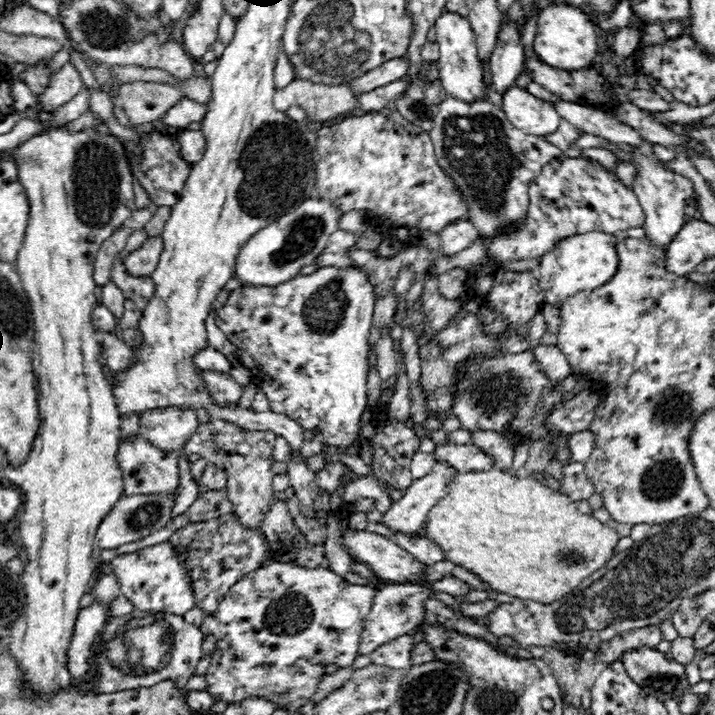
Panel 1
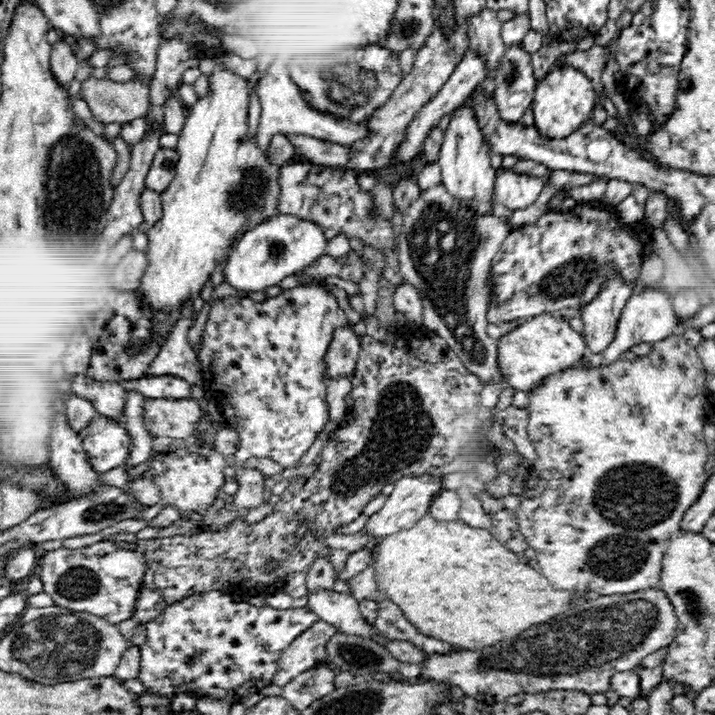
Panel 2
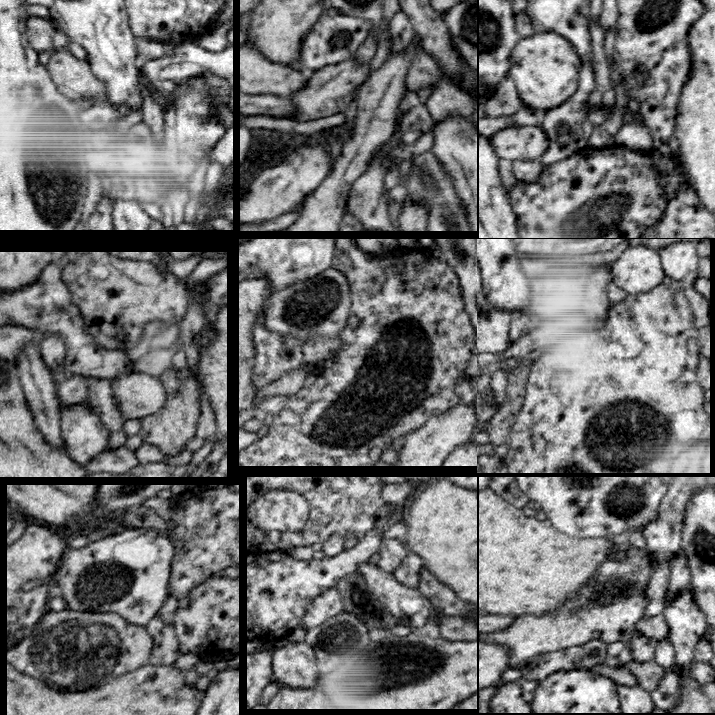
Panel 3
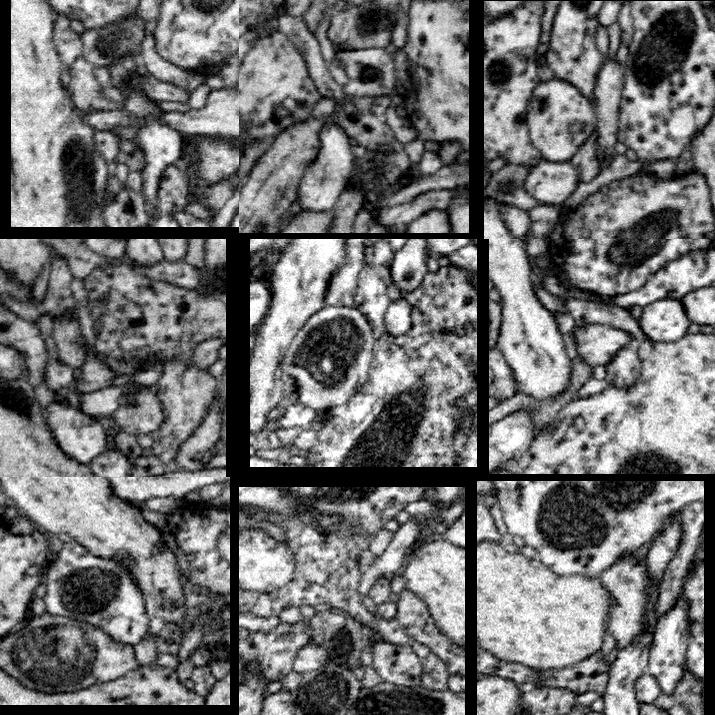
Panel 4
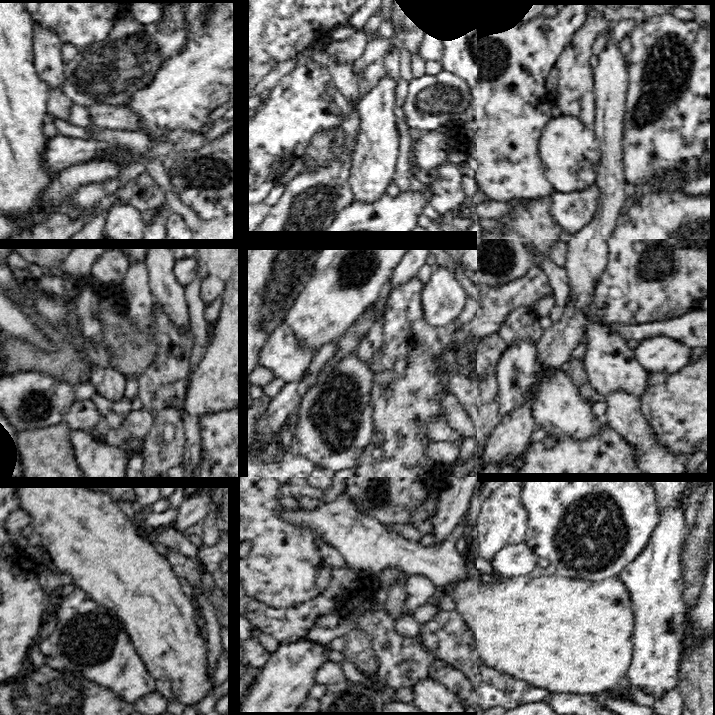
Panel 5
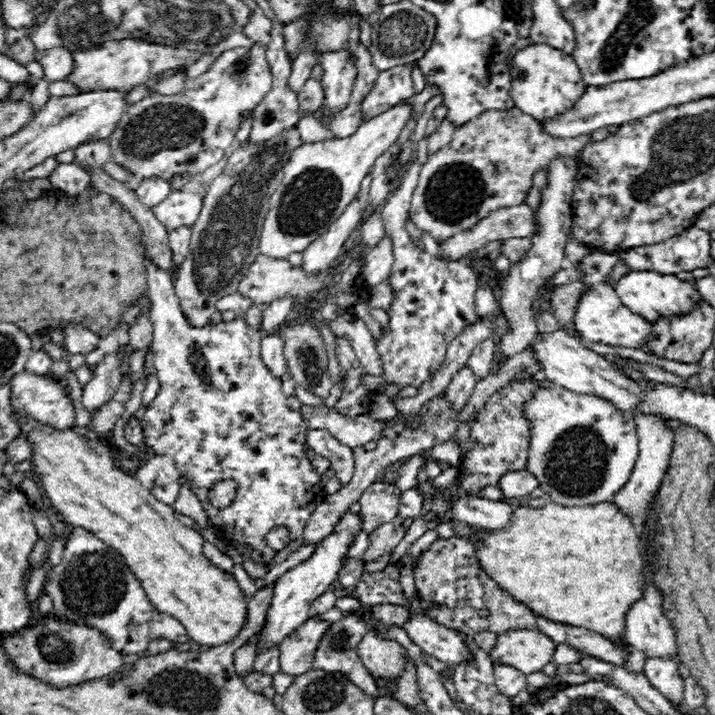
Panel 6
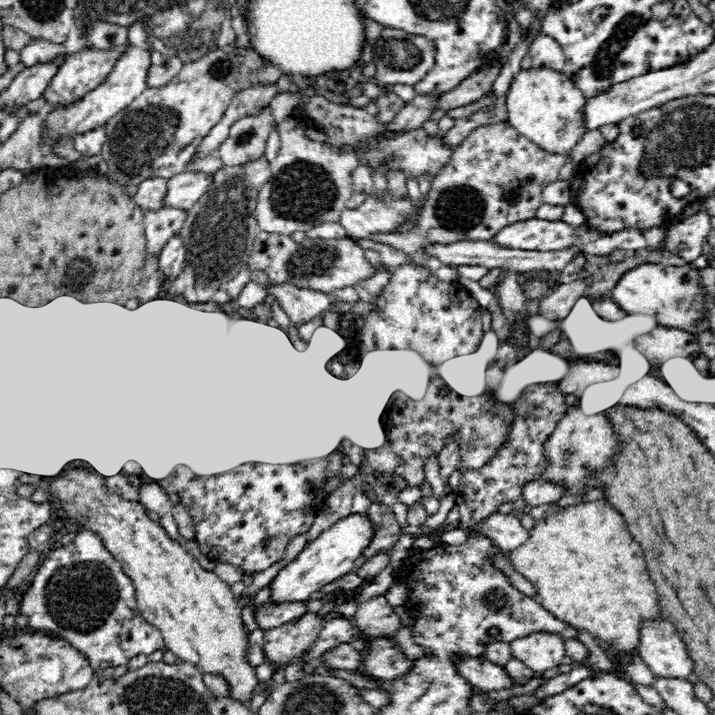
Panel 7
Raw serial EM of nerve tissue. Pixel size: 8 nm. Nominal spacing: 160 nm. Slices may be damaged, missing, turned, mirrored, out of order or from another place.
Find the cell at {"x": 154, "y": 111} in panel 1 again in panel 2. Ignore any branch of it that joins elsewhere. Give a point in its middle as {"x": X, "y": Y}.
{"x": 118, "y": 102}

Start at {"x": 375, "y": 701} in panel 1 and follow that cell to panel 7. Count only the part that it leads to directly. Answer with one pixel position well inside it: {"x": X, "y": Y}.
{"x": 284, "y": 645}

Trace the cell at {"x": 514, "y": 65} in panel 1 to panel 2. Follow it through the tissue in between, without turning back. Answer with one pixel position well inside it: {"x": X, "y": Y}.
{"x": 515, "y": 89}

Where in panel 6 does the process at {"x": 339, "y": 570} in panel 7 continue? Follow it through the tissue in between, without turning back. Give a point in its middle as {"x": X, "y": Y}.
{"x": 295, "y": 590}

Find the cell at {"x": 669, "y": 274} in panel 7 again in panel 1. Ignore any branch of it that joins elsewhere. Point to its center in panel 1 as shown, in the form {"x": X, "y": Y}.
{"x": 698, "y": 240}

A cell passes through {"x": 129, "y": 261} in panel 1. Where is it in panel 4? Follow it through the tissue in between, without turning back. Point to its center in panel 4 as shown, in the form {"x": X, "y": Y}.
{"x": 144, "y": 249}

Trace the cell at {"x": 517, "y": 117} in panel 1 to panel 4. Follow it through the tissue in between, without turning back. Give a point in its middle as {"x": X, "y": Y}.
{"x": 550, "y": 181}

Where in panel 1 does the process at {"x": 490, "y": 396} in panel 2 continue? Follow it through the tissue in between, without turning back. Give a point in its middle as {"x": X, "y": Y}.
{"x": 582, "y": 262}

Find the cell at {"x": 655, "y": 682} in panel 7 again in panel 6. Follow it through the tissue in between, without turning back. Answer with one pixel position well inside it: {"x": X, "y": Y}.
{"x": 663, "y": 672}

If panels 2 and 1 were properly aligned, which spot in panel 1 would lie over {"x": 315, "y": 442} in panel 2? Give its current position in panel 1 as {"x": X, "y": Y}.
{"x": 349, "y": 399}

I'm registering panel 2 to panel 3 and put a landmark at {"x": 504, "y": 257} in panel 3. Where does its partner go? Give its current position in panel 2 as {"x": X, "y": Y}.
{"x": 503, "y": 315}

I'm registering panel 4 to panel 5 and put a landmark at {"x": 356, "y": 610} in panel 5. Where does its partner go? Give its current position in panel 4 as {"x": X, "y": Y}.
{"x": 329, "y": 591}

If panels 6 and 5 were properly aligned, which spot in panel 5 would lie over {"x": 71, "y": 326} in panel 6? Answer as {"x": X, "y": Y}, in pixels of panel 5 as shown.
{"x": 105, "y": 384}

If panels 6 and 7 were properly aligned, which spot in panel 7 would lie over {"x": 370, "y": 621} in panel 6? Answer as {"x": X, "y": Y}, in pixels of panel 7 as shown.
{"x": 360, "y": 631}

